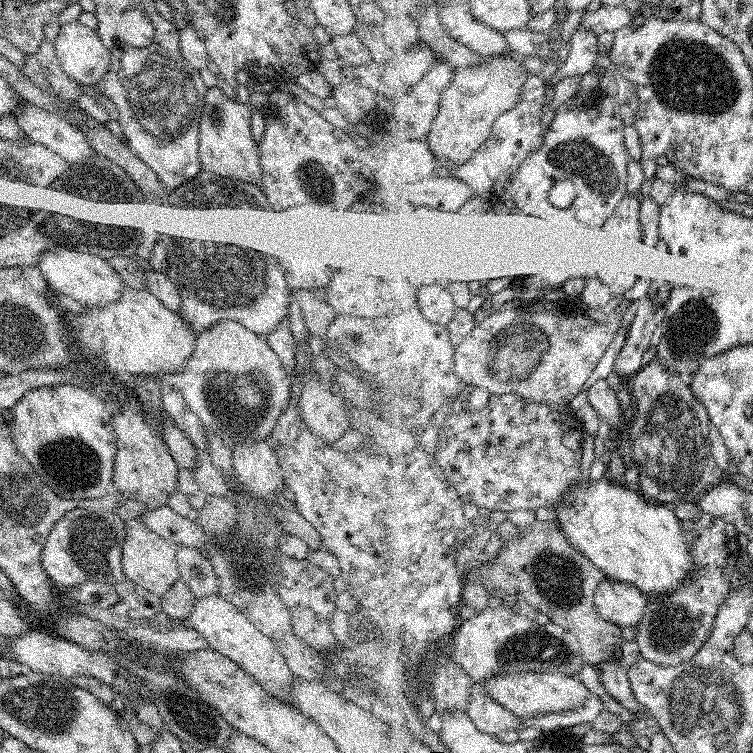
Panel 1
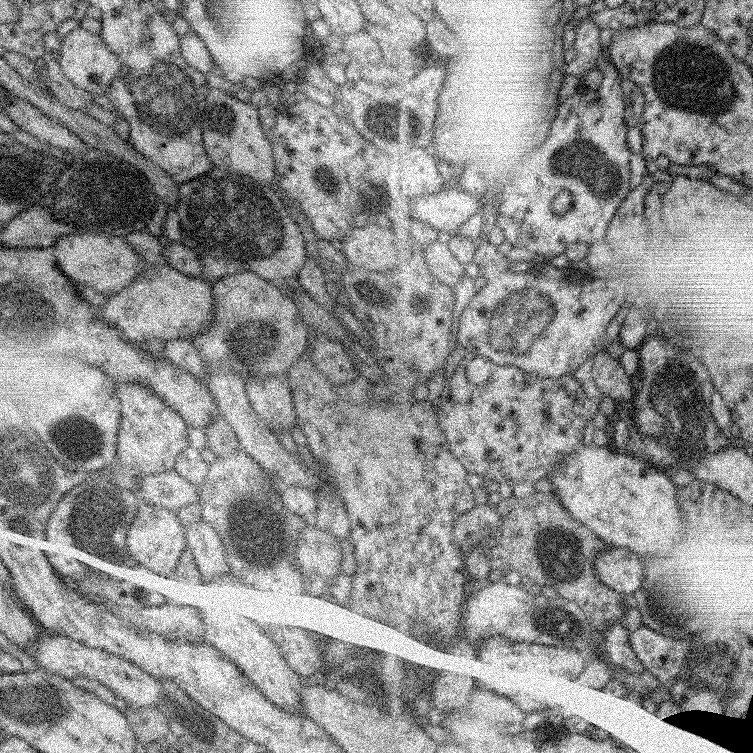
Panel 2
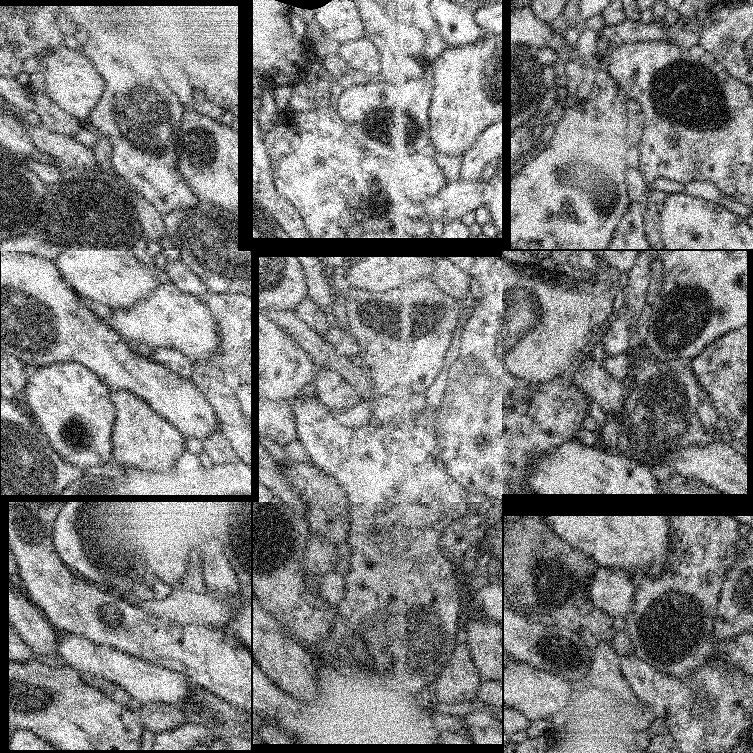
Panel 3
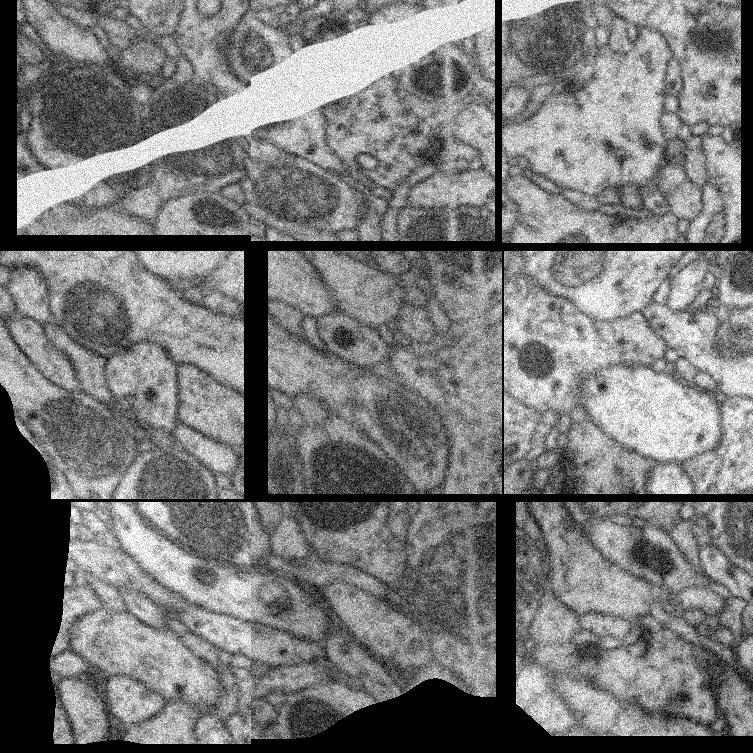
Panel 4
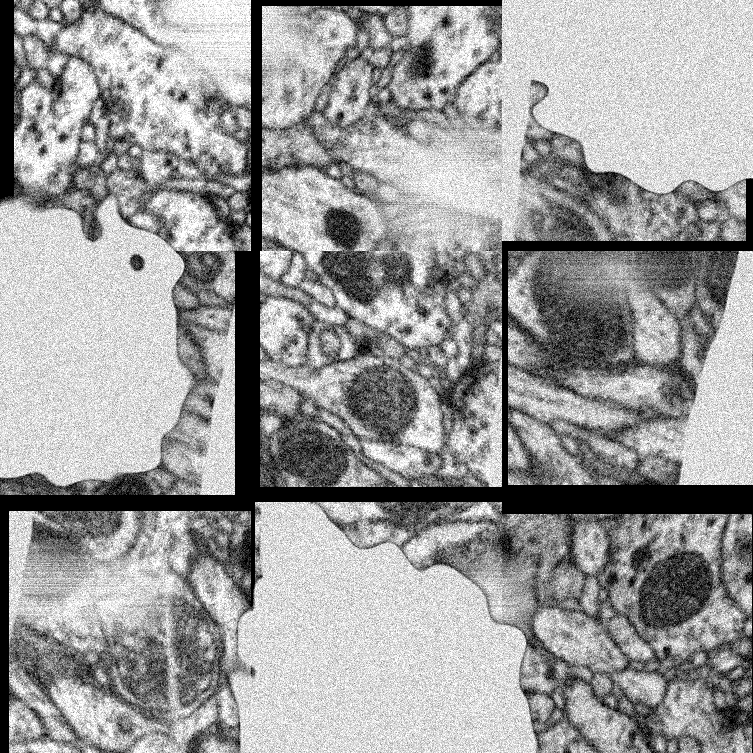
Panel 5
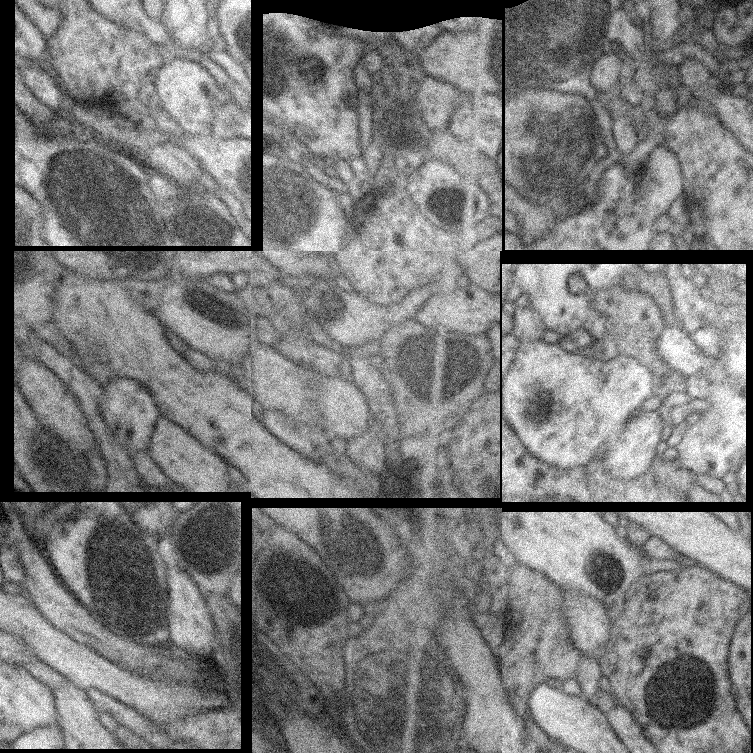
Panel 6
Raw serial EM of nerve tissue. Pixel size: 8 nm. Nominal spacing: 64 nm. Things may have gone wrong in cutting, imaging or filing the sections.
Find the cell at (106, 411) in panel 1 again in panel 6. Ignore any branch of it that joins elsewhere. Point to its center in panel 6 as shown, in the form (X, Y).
(130, 410)

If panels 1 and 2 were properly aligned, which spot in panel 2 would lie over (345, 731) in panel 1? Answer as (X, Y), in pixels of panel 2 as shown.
(343, 727)

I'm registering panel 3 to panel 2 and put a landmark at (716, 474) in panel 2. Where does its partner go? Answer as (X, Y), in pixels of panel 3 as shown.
(708, 471)

